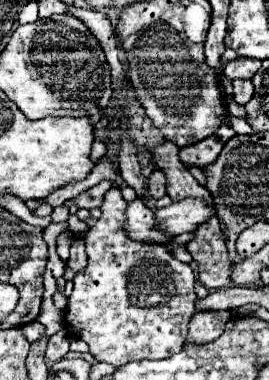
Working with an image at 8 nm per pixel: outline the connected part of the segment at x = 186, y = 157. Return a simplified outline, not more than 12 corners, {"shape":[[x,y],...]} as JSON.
{"shape":[[230,125],[180,149],[184,165],[206,167],[216,161],[224,143],[236,135]]}

